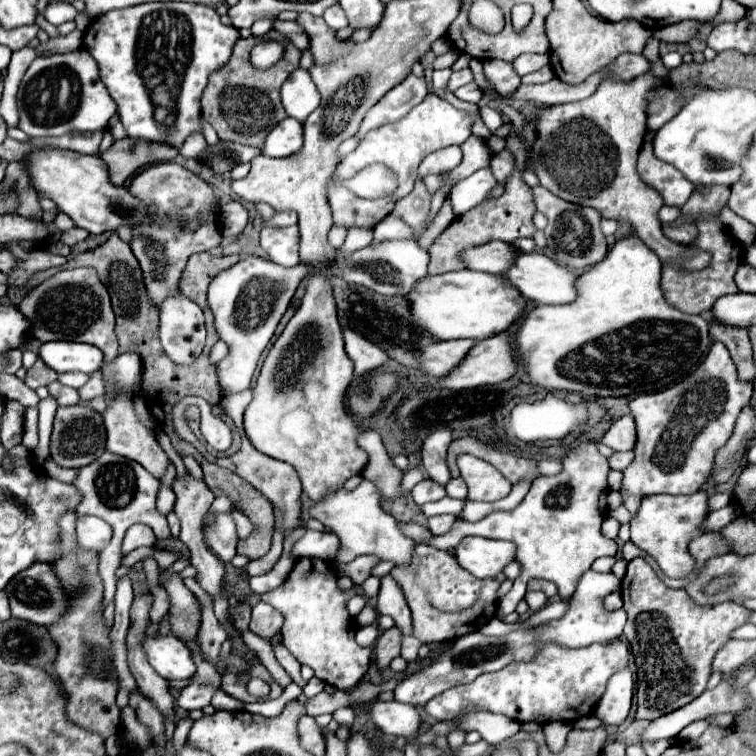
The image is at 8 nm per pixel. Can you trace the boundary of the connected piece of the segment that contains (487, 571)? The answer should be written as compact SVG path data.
M465 537L457 545L457 561L479 579L495 579L515 561L517 547L511 541L493 541L485 537Z

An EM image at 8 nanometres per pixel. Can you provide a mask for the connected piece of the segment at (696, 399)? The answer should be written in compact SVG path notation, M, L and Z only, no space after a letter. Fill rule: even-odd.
M715 341L705 361L679 385L653 395L639 395L637 399L633 399L629 403L629 409L637 423L637 445L633 463L623 471L621 495L639 495L639 497L649 497L653 493L689 495L693 491L699 491L713 469L715 451L723 447L731 437L733 423L741 413L741 409L749 405L751 395L753 395L753 383L741 381L737 377L737 367L727 347Z

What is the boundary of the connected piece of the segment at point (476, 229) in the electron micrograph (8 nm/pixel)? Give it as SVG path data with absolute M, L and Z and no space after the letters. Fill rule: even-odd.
M509 135L505 149L513 153L515 159L515 169L507 179L507 187L505 193L499 199L491 199L481 203L481 207L475 207L473 211L467 211L465 215L457 217L443 233L441 237L431 245L429 255L431 255L431 263L429 263L429 275L441 275L447 271L461 271L465 265L455 265L455 255L459 255L461 251L469 249L469 247L477 247L477 245L485 245L493 239L499 241L515 241L521 237L533 237L535 235L535 225L533 225L533 213L535 213L535 203L533 203L533 193L531 187L527 187L527 183L523 181L523 171L529 167L529 153L525 143L519 139L519 135Z

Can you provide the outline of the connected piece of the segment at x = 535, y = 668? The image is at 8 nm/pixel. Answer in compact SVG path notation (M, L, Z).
M623 639L607 645L595 643L581 649L557 647L555 643L549 643L549 647L545 647L545 651L541 651L533 663L511 663L497 673L479 675L467 685L451 687L433 697L425 705L425 711L439 721L449 721L465 707L483 705L491 713L503 713L515 721L535 719L541 725L551 721L575 721L593 713L609 677L627 665L627 655L629 651Z

